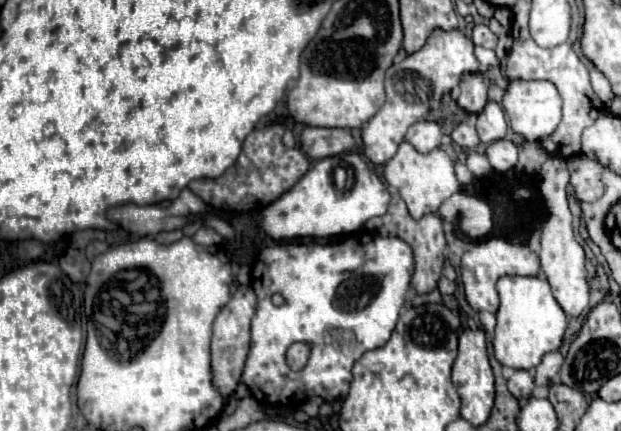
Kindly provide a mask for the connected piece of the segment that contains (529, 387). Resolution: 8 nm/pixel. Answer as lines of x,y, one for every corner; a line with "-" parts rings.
516,370
510,378
508,378
508,390
518,398
528,398
532,396
534,390
534,378
528,370

